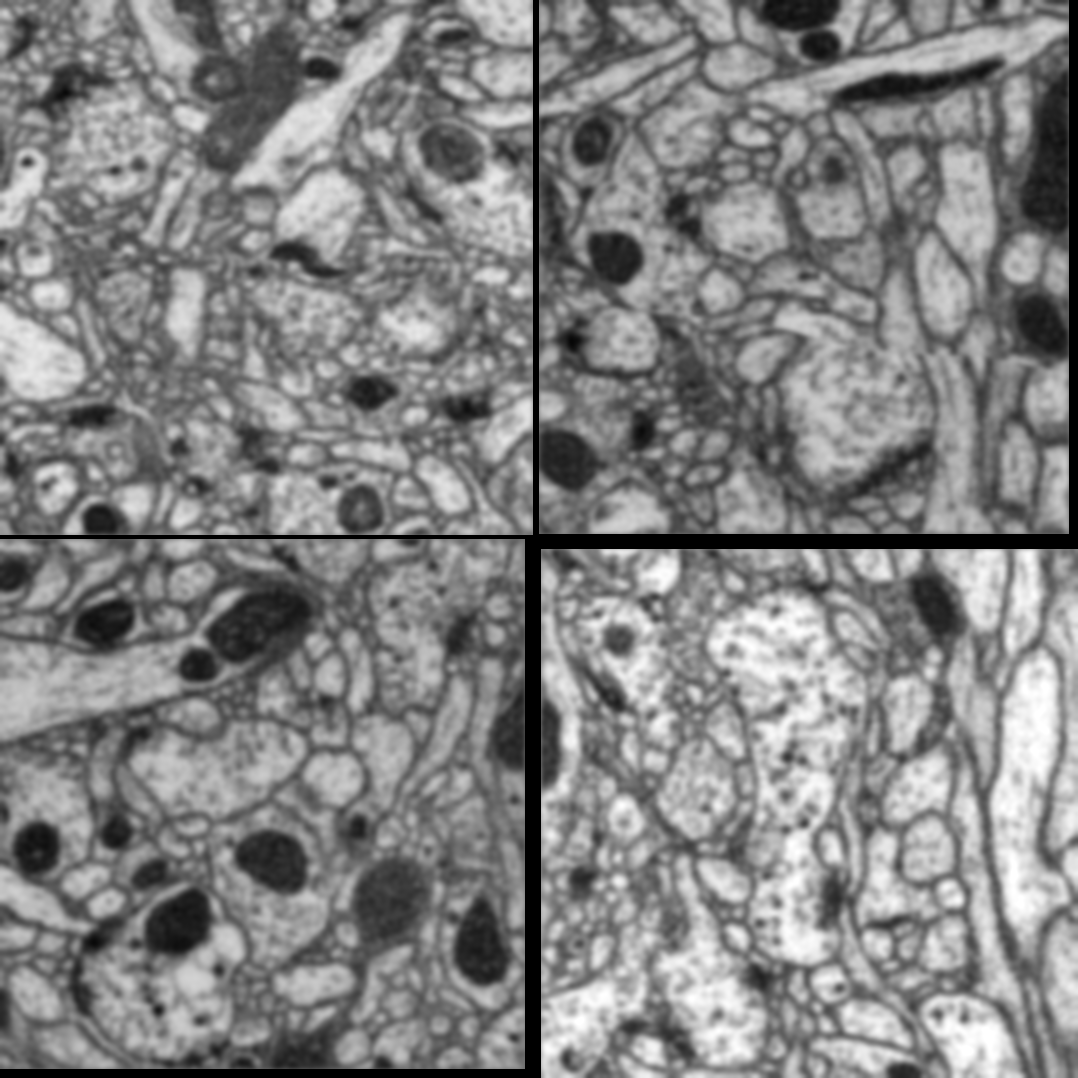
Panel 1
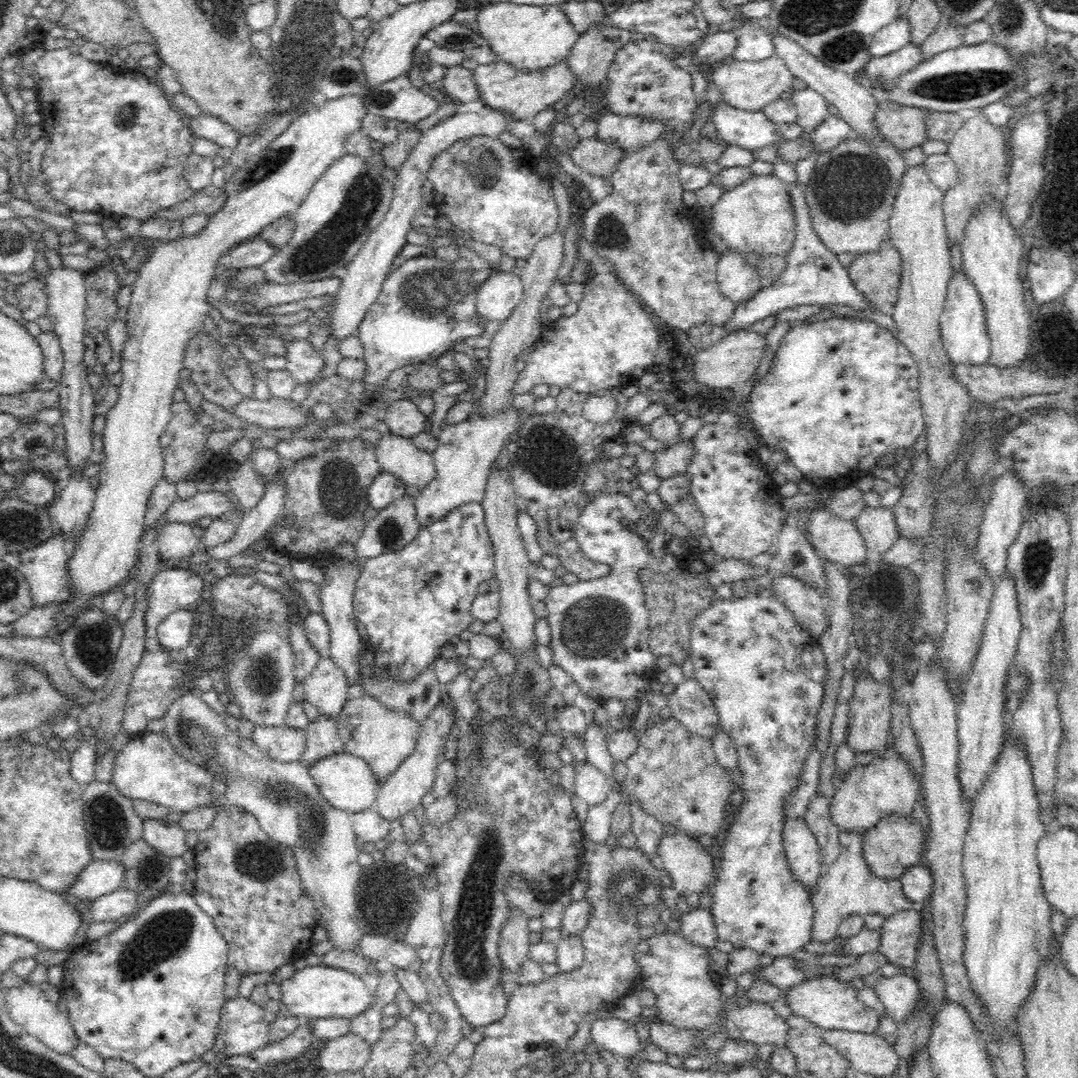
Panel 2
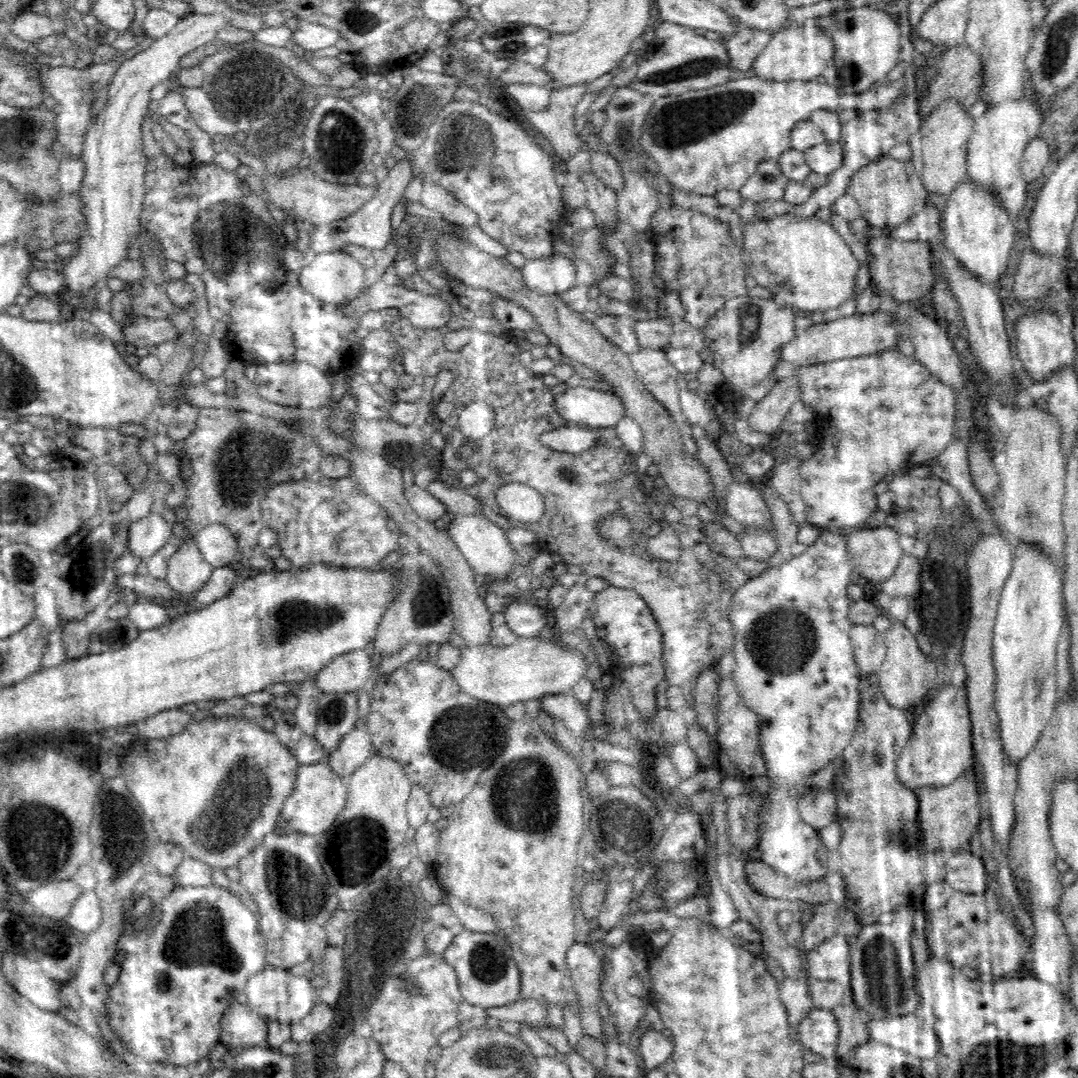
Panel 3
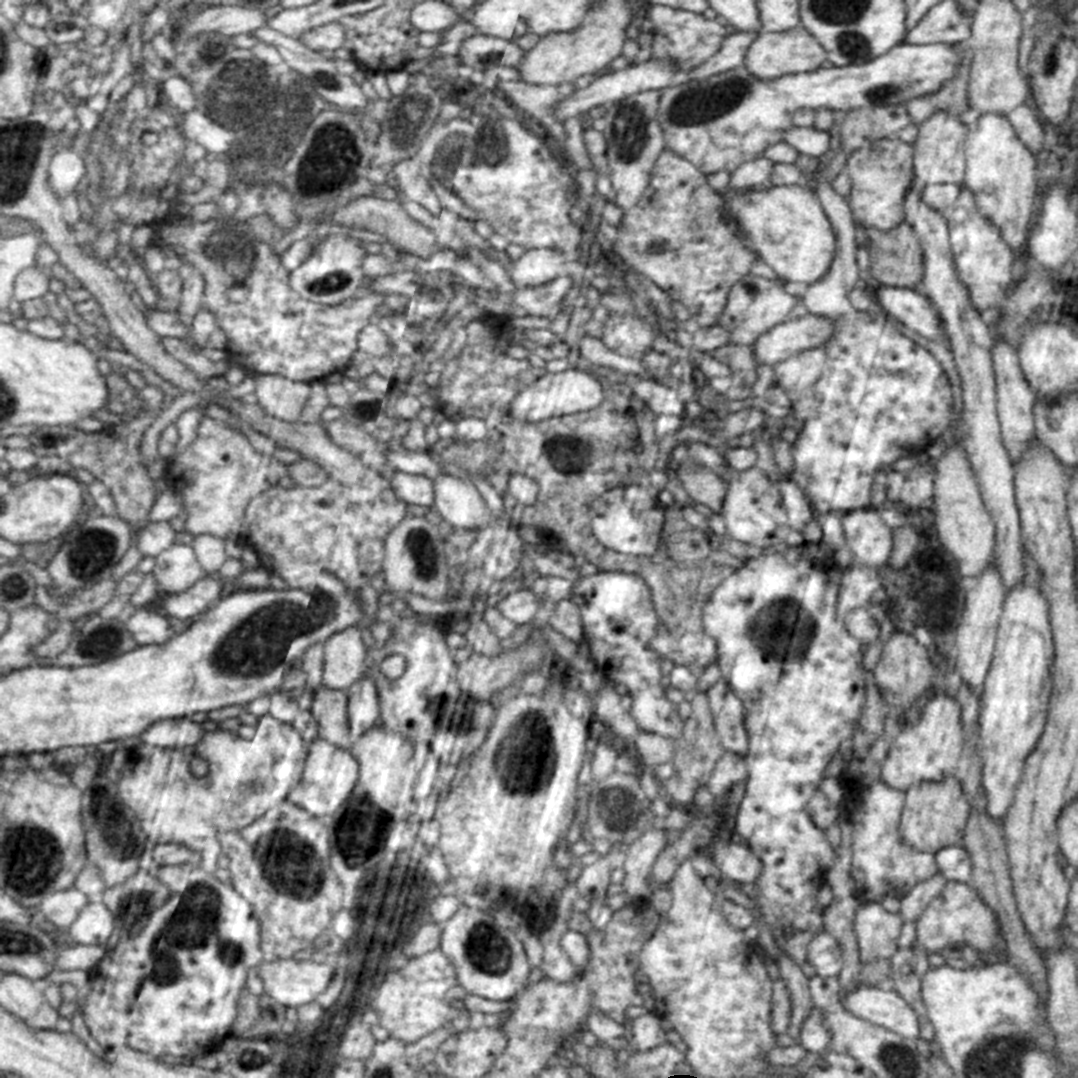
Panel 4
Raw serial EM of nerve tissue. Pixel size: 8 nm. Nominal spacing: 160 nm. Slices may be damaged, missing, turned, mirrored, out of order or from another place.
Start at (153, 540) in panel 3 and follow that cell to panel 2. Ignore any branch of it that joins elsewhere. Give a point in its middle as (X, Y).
(212, 504)

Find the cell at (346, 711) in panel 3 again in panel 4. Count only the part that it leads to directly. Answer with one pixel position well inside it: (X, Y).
(330, 706)

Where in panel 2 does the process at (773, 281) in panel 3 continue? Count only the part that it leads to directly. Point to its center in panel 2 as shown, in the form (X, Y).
(758, 218)

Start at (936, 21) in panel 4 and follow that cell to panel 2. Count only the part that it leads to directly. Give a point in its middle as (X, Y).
(888, 69)

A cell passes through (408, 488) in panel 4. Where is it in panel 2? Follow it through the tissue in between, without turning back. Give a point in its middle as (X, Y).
(387, 490)

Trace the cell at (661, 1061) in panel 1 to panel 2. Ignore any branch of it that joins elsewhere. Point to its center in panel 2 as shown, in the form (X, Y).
(615, 1035)

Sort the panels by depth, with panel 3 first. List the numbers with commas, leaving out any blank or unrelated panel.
3, 4, 1, 2

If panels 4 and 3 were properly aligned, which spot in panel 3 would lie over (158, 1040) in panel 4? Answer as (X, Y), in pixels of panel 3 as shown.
(153, 1052)

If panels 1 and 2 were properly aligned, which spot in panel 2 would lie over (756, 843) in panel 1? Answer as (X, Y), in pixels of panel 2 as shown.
(737, 831)

